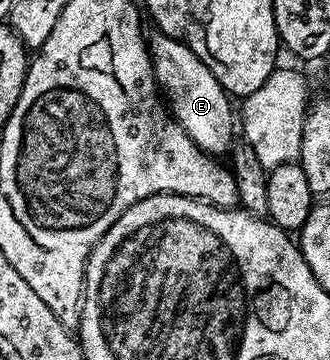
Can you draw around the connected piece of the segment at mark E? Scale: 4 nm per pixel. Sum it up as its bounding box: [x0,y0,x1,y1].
[148,32,236,154]

